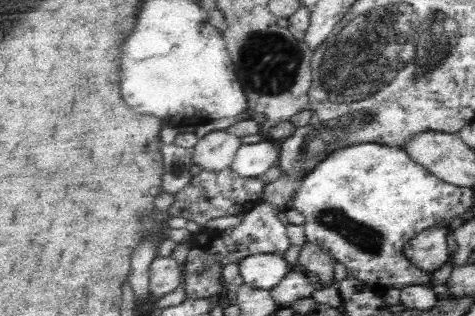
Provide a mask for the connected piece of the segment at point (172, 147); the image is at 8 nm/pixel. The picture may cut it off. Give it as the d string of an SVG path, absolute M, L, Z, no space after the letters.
M161 143L161 152L164 158L163 191L177 194L186 187L191 178L193 148L185 148L178 144Z

